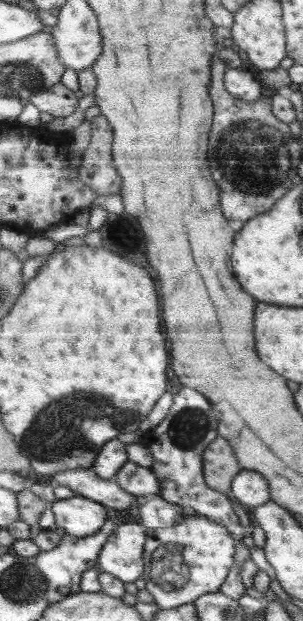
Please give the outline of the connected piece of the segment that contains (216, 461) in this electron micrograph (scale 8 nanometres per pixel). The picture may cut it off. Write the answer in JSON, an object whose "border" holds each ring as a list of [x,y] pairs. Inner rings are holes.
{"border":[[[218,437],[214,445],[210,445],[210,453],[206,453],[206,479],[214,490],[222,489],[221,493],[229,495],[232,492],[234,476],[240,469],[239,461],[232,451],[232,447],[226,443],[226,439]]]}

